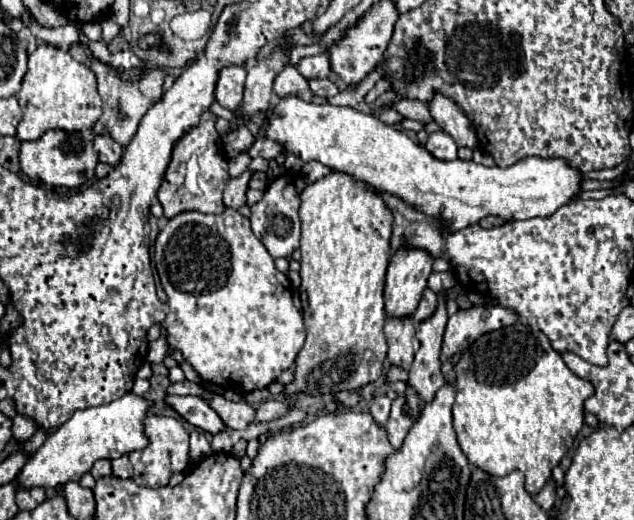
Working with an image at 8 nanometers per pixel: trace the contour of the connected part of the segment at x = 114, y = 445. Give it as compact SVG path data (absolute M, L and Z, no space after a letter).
M126 393L124 397L106 405L74 411L72 417L62 423L60 429L54 431L44 441L44 445L26 461L18 475L22 487L58 487L68 481L80 481L80 477L90 471L94 461L118 459L132 451L140 451L148 443L144 433L144 419L150 407L150 399Z

